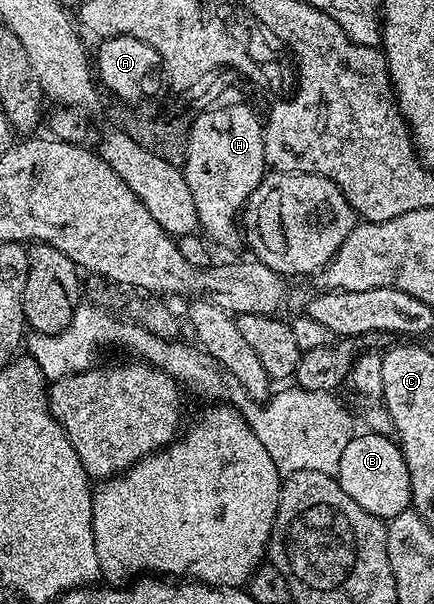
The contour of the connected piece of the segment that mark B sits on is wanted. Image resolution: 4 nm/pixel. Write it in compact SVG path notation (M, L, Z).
M357 433L338 461L335 479L342 485L350 498L362 505L366 513L385 521L398 517L398 513L409 510L412 502L410 489L410 469L400 451L399 442L387 435Z

